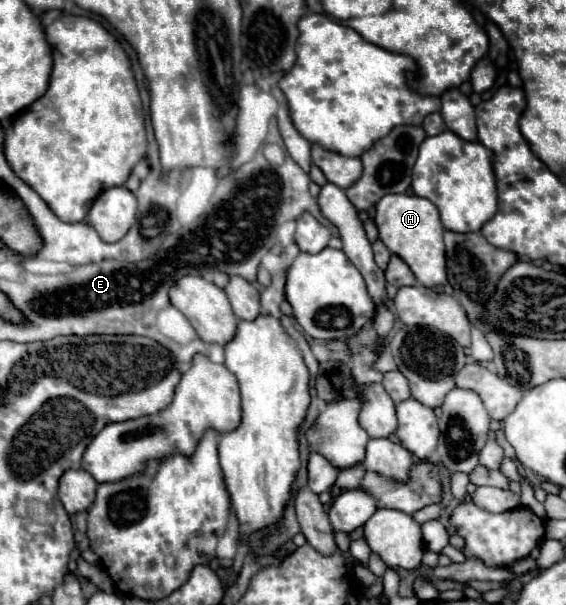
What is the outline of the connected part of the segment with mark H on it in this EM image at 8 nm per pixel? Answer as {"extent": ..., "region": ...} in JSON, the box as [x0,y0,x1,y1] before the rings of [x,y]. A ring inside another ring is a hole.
{"extent":[375,193,447,287],"region":[[[389,193],[375,205],[375,225],[379,229],[379,239],[391,253],[399,255],[411,267],[421,285],[435,287],[447,281],[443,225],[439,219],[439,209],[429,199],[409,193]]]}

